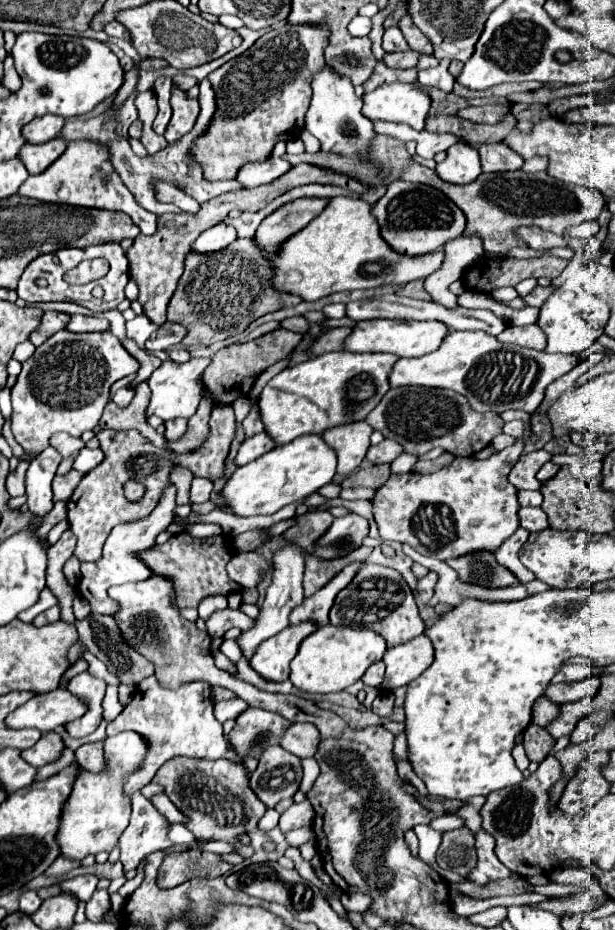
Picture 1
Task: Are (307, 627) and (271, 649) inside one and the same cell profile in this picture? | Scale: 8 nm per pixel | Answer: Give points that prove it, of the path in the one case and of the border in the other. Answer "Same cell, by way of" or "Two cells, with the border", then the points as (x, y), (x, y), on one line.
Same cell, by way of (285, 648)

